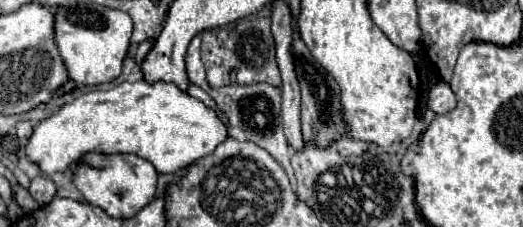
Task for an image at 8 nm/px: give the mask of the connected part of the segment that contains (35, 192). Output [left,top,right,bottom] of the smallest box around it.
[29,177,57,207]

